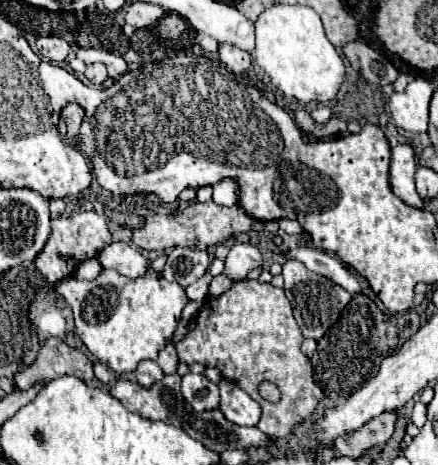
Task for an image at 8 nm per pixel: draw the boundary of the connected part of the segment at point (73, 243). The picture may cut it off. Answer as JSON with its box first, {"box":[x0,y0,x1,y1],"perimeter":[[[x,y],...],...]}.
{"box":[35,212,111,288],"perimeter":[[[81,212],[73,216],[63,216],[51,220],[51,236],[35,260],[37,270],[47,280],[47,288],[55,288],[55,284],[75,272],[75,266],[87,258],[95,258],[101,248],[111,244],[111,234],[107,230],[105,220],[97,212]]]}

